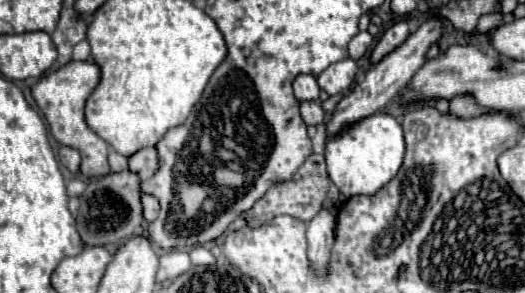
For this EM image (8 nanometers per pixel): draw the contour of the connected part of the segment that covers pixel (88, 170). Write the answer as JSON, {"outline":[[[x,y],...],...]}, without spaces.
{"outline":[[[69,61],[61,69],[43,75],[37,85],[31,87],[31,95],[37,103],[37,107],[43,111],[51,135],[55,137],[57,143],[73,147],[81,153],[81,173],[91,177],[91,175],[107,175],[109,173],[109,163],[107,163],[107,143],[99,139],[99,135],[89,129],[83,117],[83,107],[87,97],[93,93],[93,89],[99,83],[99,67],[93,61]]]}

